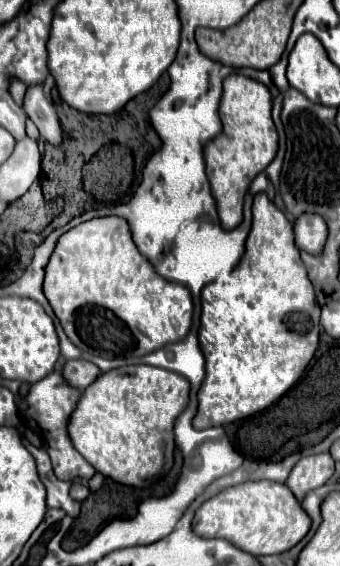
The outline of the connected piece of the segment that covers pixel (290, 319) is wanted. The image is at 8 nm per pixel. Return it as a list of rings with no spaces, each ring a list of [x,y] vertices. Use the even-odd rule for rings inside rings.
[[[256,194],[254,196],[254,206],[252,206],[252,230],[250,236],[246,240],[246,252],[240,260],[240,264],[226,276],[226,278],[218,278],[214,282],[210,282],[208,286],[204,286],[202,290],[202,318],[200,318],[200,346],[204,350],[206,356],[206,380],[198,392],[198,414],[194,418],[194,428],[202,430],[202,428],[212,428],[212,426],[222,426],[222,424],[230,424],[234,420],[242,420],[248,418],[264,408],[268,408],[272,402],[276,402],[280,396],[284,396],[302,376],[302,372],[306,370],[306,366],[310,364],[314,352],[318,350],[318,338],[320,338],[320,306],[316,304],[316,296],[314,296],[314,288],[312,282],[306,276],[306,268],[304,262],[300,258],[300,250],[294,242],[294,224],[284,216],[282,210],[276,208],[276,204],[266,196],[266,194]]]

